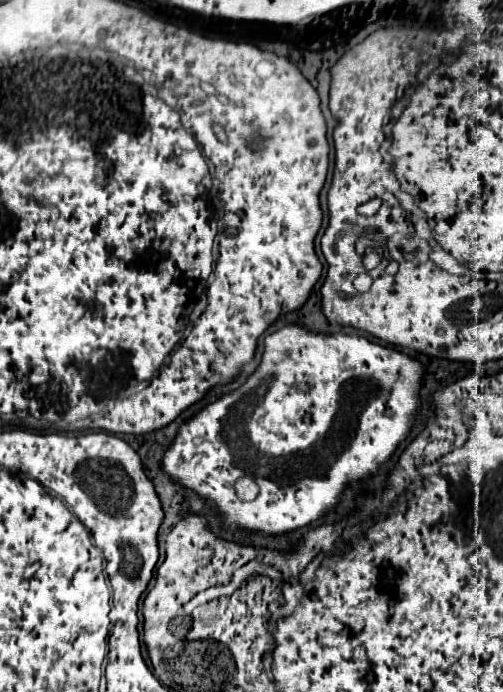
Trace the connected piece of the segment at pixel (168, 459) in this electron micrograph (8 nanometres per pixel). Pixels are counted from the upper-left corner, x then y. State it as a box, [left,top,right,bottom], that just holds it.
[163,325,423,535]

